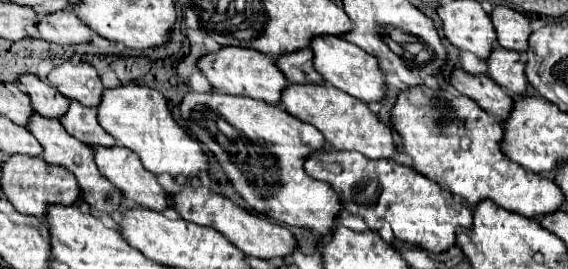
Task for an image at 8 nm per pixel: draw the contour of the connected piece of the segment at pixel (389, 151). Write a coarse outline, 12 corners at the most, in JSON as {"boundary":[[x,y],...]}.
{"boundary":[[289,85],[281,105],[333,149],[393,159],[365,103],[331,85]]}

